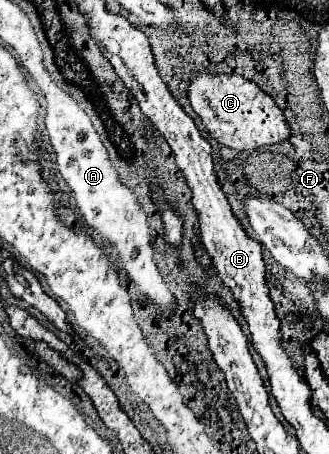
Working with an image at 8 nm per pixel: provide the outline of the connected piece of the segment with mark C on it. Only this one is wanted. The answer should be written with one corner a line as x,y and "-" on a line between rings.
200,73
192,79
188,87
188,99
208,133
218,143
236,151
252,151
258,147
282,143
292,135
284,111
276,105
276,101
268,93
264,93
256,83
246,81
240,75

